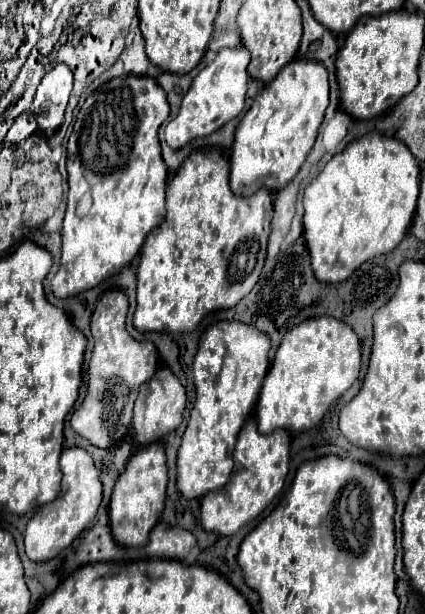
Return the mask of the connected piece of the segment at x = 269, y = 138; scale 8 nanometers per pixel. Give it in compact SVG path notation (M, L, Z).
M291 60L285 64L277 78L255 96L253 106L235 128L229 172L233 194L251 196L259 188L271 192L285 188L315 144L327 104L329 82L323 64L313 60Z

